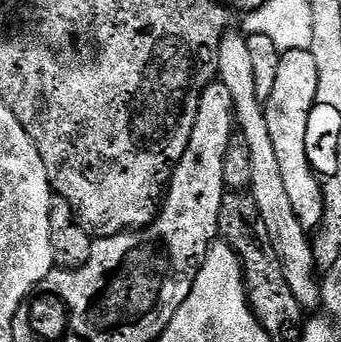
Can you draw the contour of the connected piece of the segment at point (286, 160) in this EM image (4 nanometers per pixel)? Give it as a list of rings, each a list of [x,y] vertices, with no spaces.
[[[286,50],[275,72],[275,88],[271,88],[271,96],[263,102],[271,144],[275,144],[275,157],[279,160],[279,172],[283,172],[287,197],[291,199],[291,208],[295,208],[295,216],[299,216],[299,224],[310,232],[320,226],[325,211],[321,179],[313,173],[307,156],[307,120],[313,111],[318,88],[319,68],[313,53],[309,50]]]

